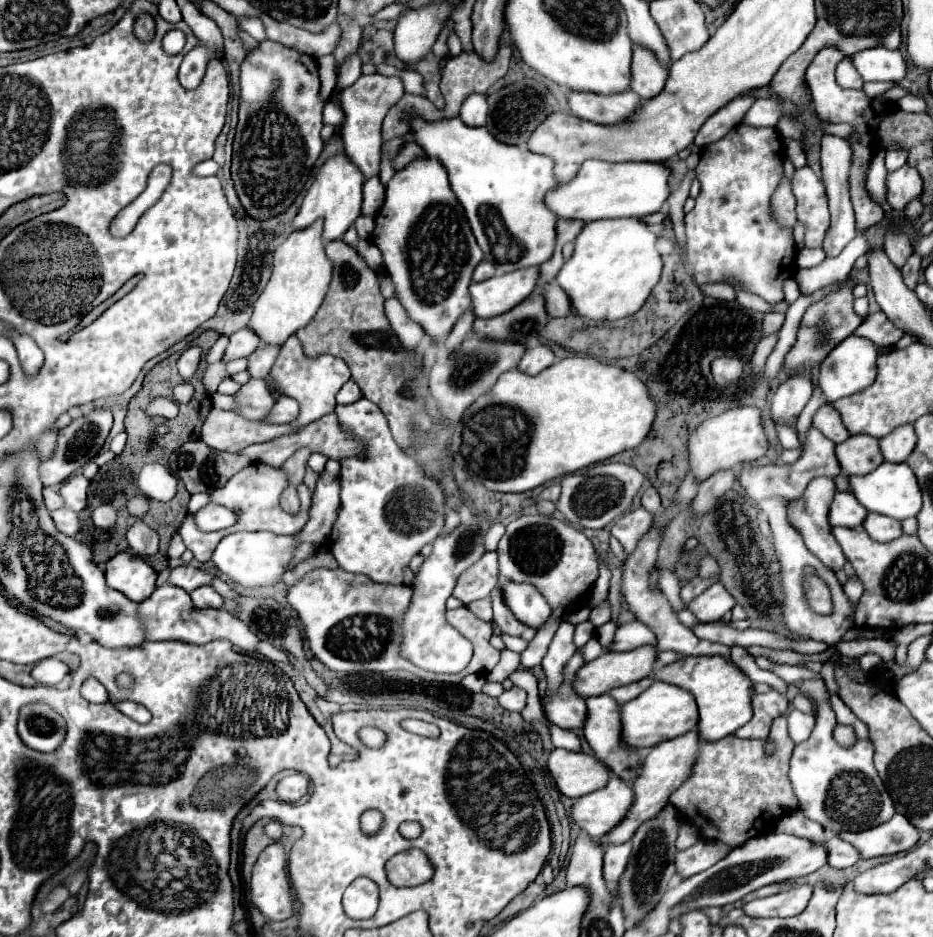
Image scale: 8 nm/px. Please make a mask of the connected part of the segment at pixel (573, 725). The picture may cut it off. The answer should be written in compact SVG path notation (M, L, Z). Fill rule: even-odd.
M576 652L570 662L566 664L564 670L564 682L558 690L558 694L554 694L554 698L548 702L546 706L546 714L550 718L550 722L554 722L560 728L566 730L582 730L584 722L586 722L586 702L574 694L572 690L572 678L576 674L576 670L584 664L582 652Z

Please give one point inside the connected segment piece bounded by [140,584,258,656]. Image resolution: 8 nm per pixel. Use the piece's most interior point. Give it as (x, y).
(169, 612)

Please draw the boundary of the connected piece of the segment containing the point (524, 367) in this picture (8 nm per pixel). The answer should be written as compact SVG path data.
M540 344L540 346L536 346L536 348L528 348L528 350L526 350L522 362L518 364L518 370L520 370L520 372L526 372L526 374L530 374L530 376L534 376L534 374L542 372L544 368L552 366L554 362L556 362L556 356L554 356L552 348L546 346L546 344Z

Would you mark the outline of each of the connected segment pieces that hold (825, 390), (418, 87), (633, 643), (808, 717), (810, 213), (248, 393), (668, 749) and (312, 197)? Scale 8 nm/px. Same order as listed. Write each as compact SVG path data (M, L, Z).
M848 336L844 342L840 342L828 356L826 362L820 366L818 374L818 386L826 398L826 402L834 402L838 398L856 394L870 386L876 378L876 358L878 358L878 346L874 346L872 340L860 338L860 336Z
M398 70L394 72L394 76L398 76L404 82L404 90L410 94L422 94L424 96L424 84L422 84L422 76L412 72L412 70Z
M634 620L630 624L622 624L616 632L614 644L610 646L610 650L618 650L618 652L626 652L626 650L636 650L640 646L656 646L656 634L642 622Z
M792 710L788 716L788 732L790 738L794 740L794 744L804 742L810 736L810 730L814 728L814 716L812 714L804 714L800 710Z
M810 166L798 168L794 172L792 192L796 196L798 220L804 222L804 226L806 226L804 246L822 248L824 234L830 226L830 212L828 212L826 190Z
M252 378L248 384L244 384L242 390L236 394L236 398L238 398L236 410L244 418L250 418L250 420L266 418L276 402L274 394L266 388L266 382L256 380L256 378Z
M686 732L686 734L678 736L678 738L666 740L666 742L652 748L652 752L644 760L640 776L632 784L632 790L636 790L634 792L636 794L634 810L630 810L630 818L626 818L626 822L622 822L622 826L618 826L618 830L614 830L614 834L610 834L610 838L600 838L600 842L604 846L606 846L606 842L626 842L626 840L630 840L632 834L636 832L636 828L642 822L646 822L648 818L654 818L668 804L670 794L674 790L678 790L680 784L690 778L690 772L692 772L692 766L696 762L700 744L702 744L702 740L700 740L698 732Z
M334 154L324 162L324 166L318 170L312 186L308 188L302 206L294 218L294 230L310 226L316 218L324 218L324 240L342 238L344 232L354 224L354 220L360 216L360 204L362 204L362 184L364 174L348 160L348 156Z

